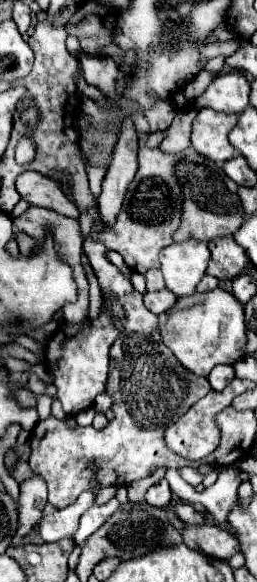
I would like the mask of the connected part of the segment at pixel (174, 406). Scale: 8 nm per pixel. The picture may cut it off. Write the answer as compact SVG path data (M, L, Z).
M84 241L84 253L88 255L90 265L94 267L100 289L106 295L116 295L126 309L126 331L122 333L122 339L118 339L118 343L114 343L114 347L110 349L112 359L110 359L110 373L108 373L108 383L106 383L106 393L114 401L112 411L116 417L102 431L96 431L94 427L68 429L64 425L64 421L56 419L56 417L48 417L46 421L40 421L32 429L32 433L30 433L30 449L32 449L30 467L34 473L40 473L46 479L48 503L52 503L56 509L68 507L70 503L74 503L74 499L84 489L90 489L90 477L94 477L94 473L90 469L94 469L94 465L96 465L96 479L104 487L128 485L136 479L150 475L154 469L160 469L160 467L176 467L178 469L178 467L190 465L190 461L186 461L178 455L164 455L164 437L162 435L168 425L178 421L178 417L182 417L190 409L190 405L194 405L198 399L202 399L206 393L212 391L206 377L198 377L192 371L188 371L186 367L182 367L178 363L178 359L168 351L168 347L162 343L162 337L158 333L158 317L144 307L142 295L132 287L130 279L122 277L118 267L114 267L106 259L106 255L104 255L106 251L108 249L98 241Z

